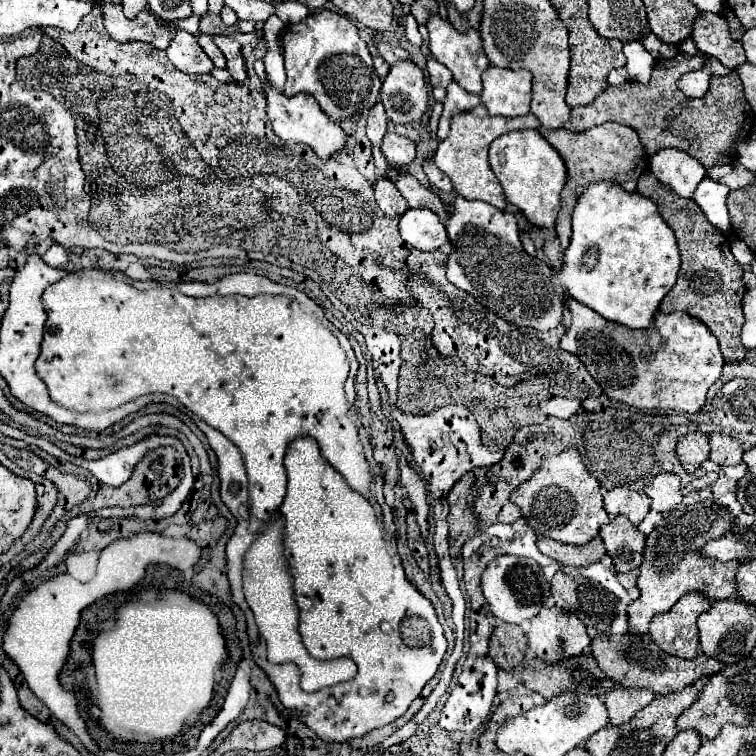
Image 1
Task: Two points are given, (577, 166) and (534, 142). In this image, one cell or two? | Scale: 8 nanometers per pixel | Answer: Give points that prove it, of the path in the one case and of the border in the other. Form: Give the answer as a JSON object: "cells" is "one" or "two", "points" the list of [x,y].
{"cells":"two","points":[[538,130],[540,135],[543,135],[544,139],[556,149],[557,154],[560,154],[567,169],[567,181],[560,195],[560,212],[557,217]]}

